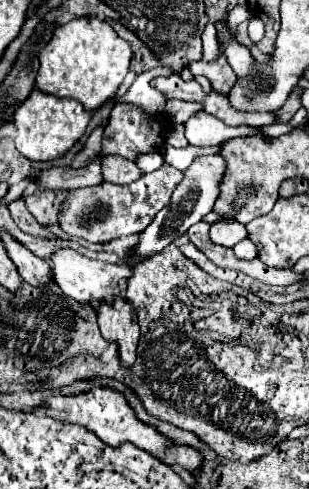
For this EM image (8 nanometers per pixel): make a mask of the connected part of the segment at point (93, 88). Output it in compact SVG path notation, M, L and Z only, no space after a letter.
M86 16L76 18L64 26L58 26L50 42L40 52L36 88L46 94L76 98L82 102L84 110L92 112L114 98L124 76L128 74L130 56L130 44L114 34L106 22Z

